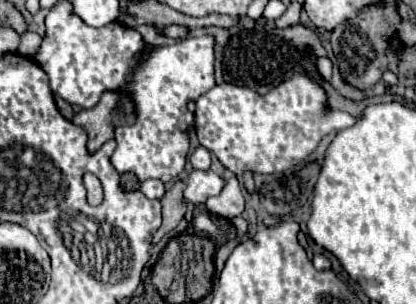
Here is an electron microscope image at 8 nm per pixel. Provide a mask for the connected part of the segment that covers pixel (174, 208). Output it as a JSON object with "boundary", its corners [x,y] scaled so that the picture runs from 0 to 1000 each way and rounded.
{"boundary":[[[423,592],[413,605],[413,618],[399,625],[394,651],[389,651],[389,743],[380,750],[380,763],[370,770],[370,803],[399,776],[413,750],[428,743],[428,730],[442,717],[447,697],[447,658],[442,658],[442,599]]]}

